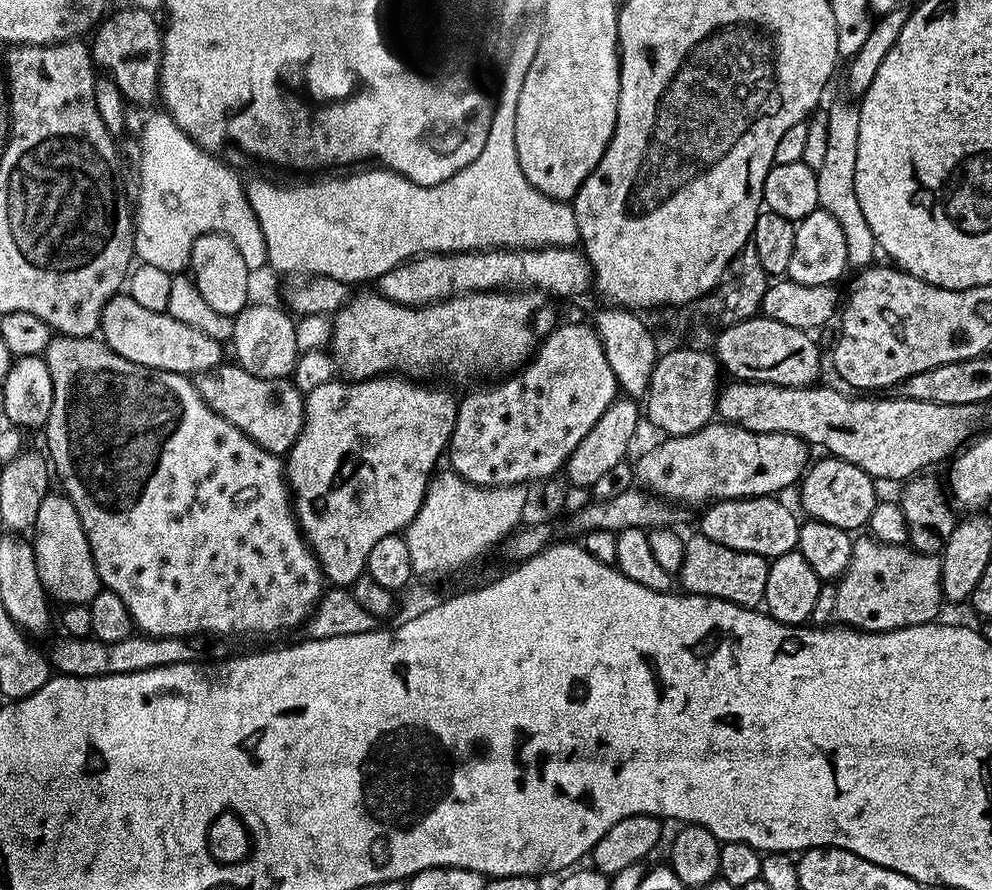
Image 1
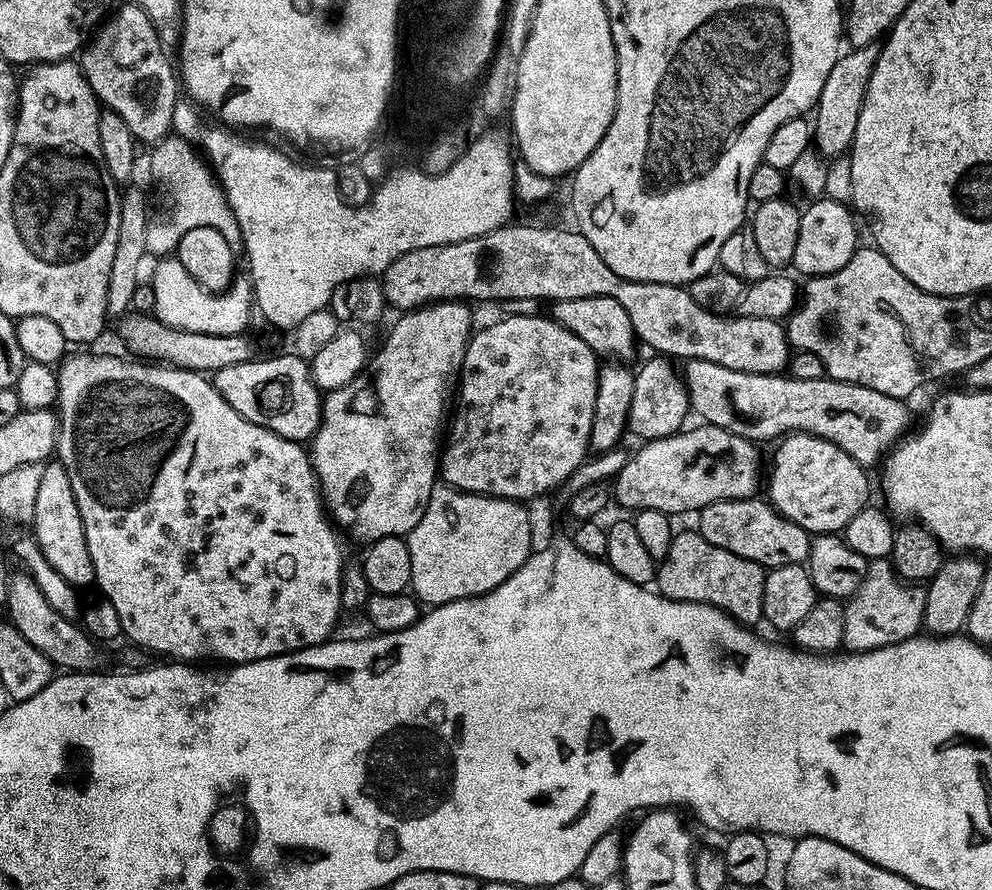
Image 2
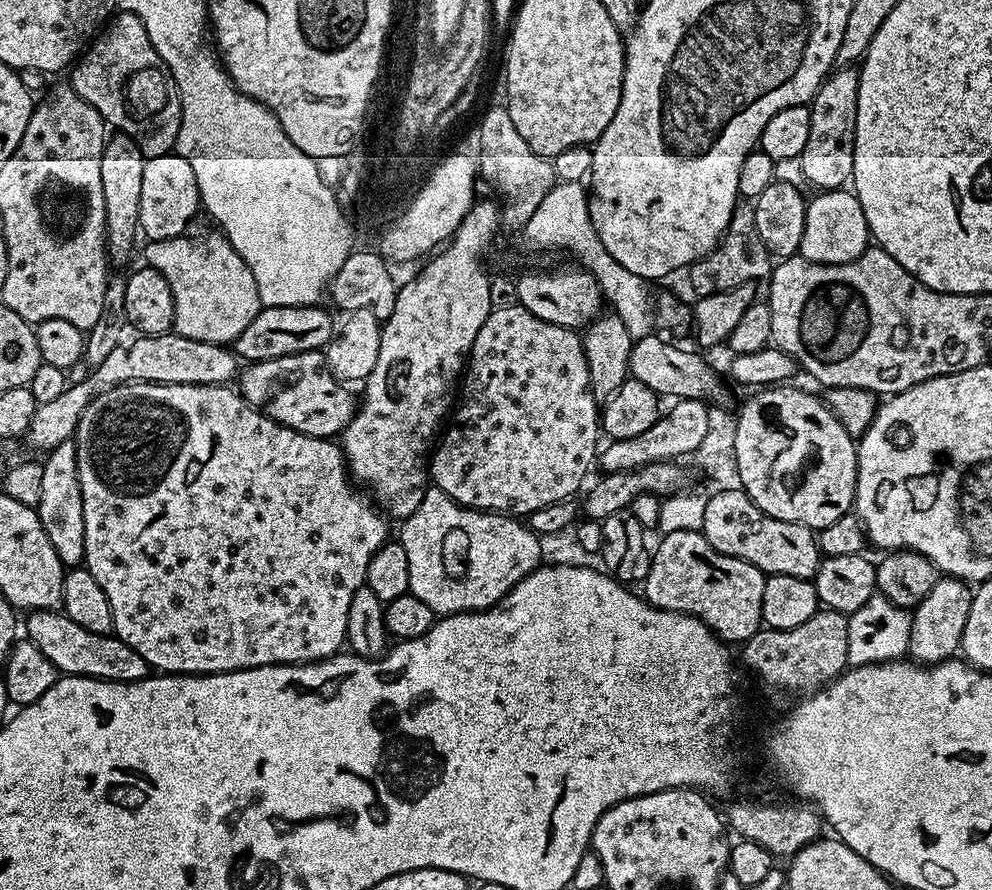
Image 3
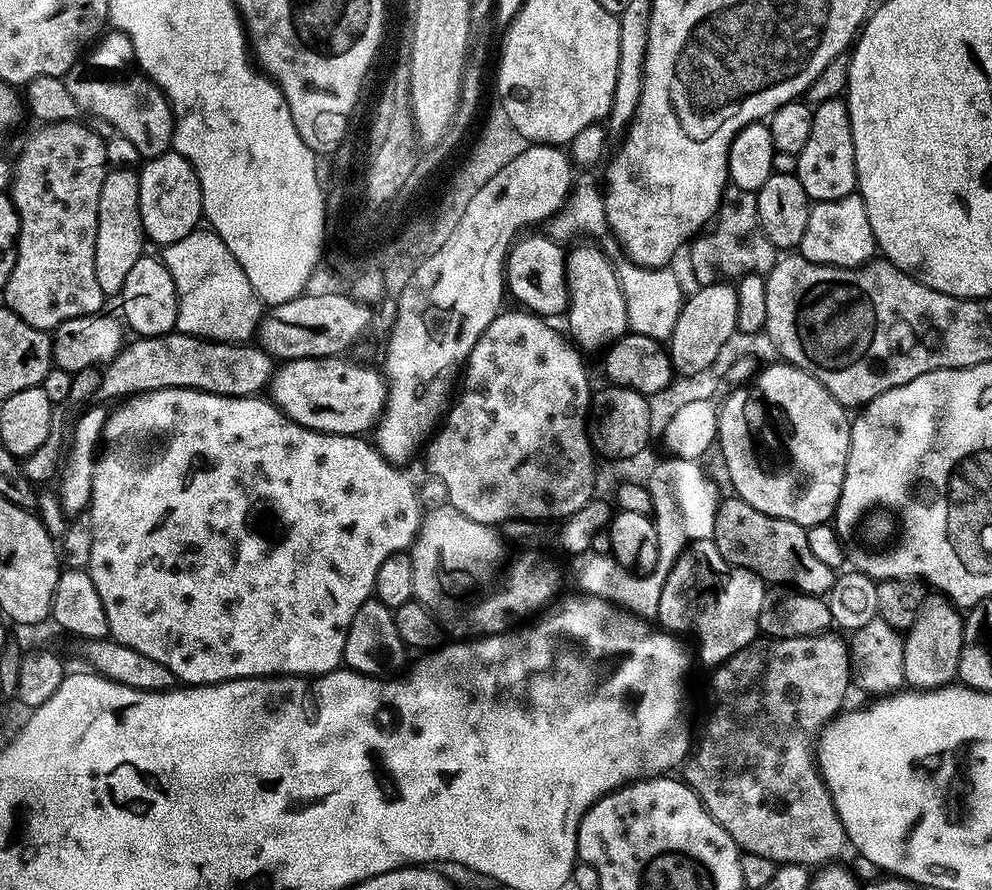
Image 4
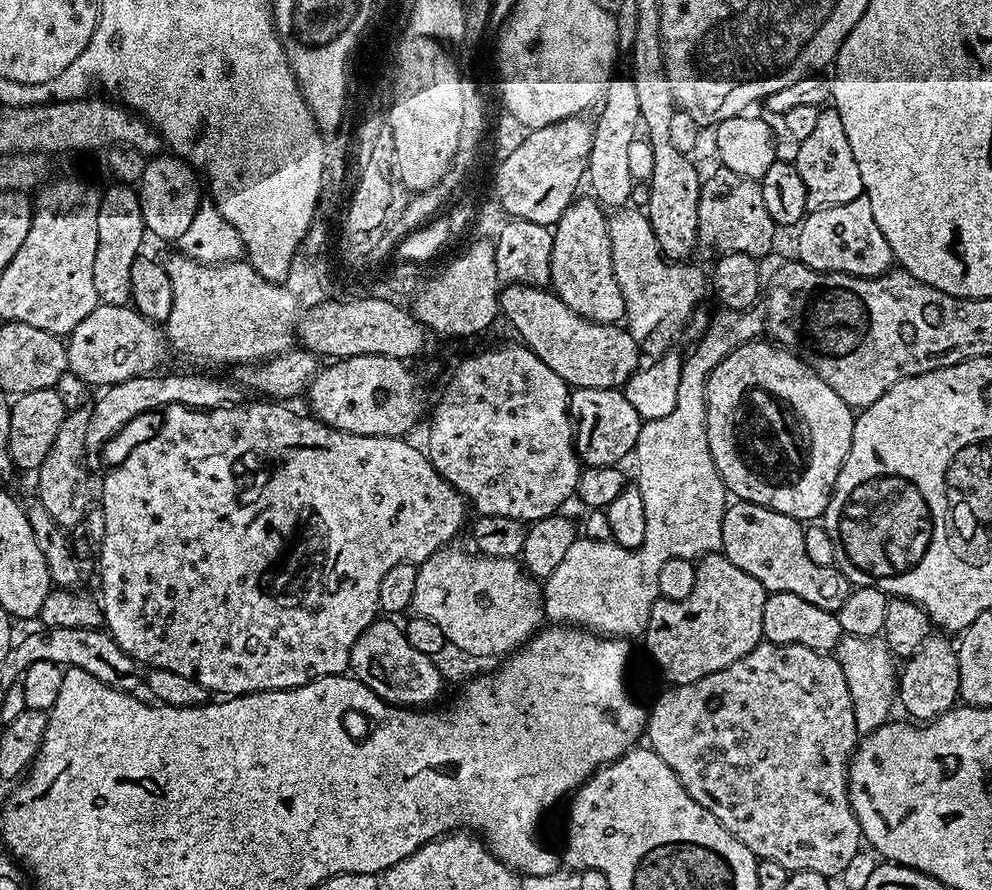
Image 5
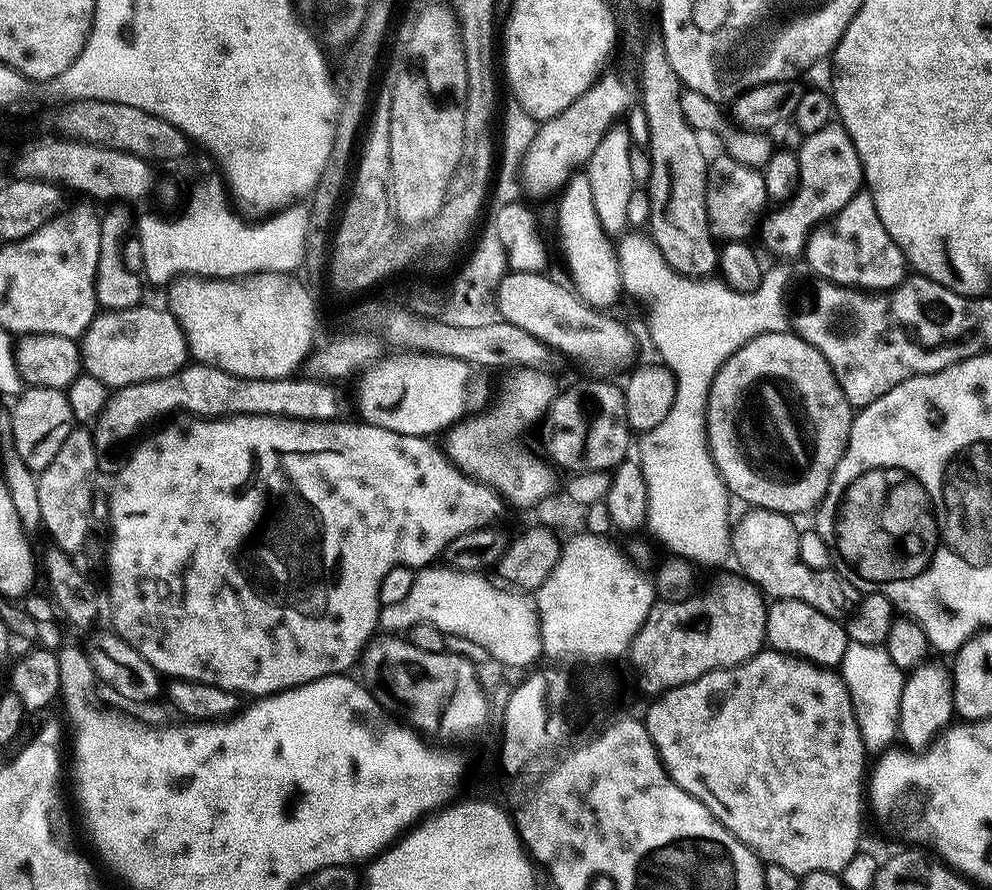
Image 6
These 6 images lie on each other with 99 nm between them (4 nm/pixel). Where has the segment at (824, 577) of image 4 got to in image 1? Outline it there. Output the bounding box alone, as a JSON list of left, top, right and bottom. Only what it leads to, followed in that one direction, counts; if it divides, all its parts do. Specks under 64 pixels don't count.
[699,496,800,558]

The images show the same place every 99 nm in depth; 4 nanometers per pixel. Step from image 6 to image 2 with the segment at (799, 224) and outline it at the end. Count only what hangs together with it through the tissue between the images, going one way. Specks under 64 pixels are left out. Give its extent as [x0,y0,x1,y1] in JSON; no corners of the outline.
[814,43,879,157]

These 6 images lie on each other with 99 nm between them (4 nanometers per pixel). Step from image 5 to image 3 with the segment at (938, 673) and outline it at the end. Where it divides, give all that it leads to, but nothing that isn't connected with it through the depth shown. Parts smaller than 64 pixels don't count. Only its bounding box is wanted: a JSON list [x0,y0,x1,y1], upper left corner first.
[907,578,973,666]

